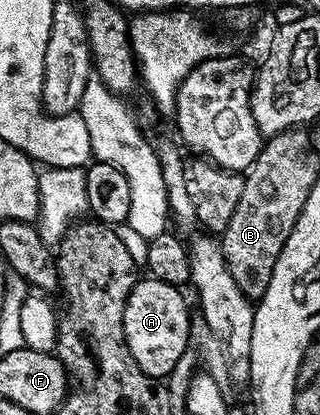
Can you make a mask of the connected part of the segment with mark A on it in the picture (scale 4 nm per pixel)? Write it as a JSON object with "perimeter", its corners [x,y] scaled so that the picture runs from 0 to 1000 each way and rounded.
{"perimeter":[[[456,665],[456,672],[422,677],[419,689],[406,696],[406,711],[400,713],[400,723],[388,733],[388,810],[394,812],[394,827],[400,829],[400,839],[413,848],[413,858],[425,867],[425,877],[434,882],[447,896],[475,913],[506,916],[522,906],[544,899],[544,889],[550,887],[550,877],[563,865],[588,848],[588,834],[581,829],[594,819],[594,757],[581,742],[581,728],[569,720],[572,701],[559,696],[559,692],[541,689],[538,684],[525,684],[522,680],[506,680],[497,670],[478,665]]]}

